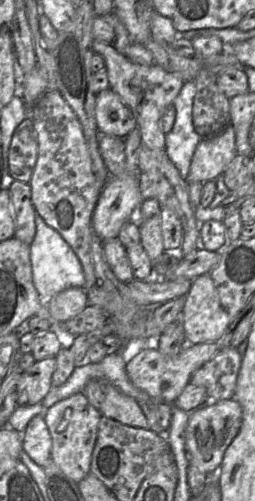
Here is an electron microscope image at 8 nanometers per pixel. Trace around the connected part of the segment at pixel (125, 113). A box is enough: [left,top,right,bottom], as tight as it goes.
[95,88,137,139]

